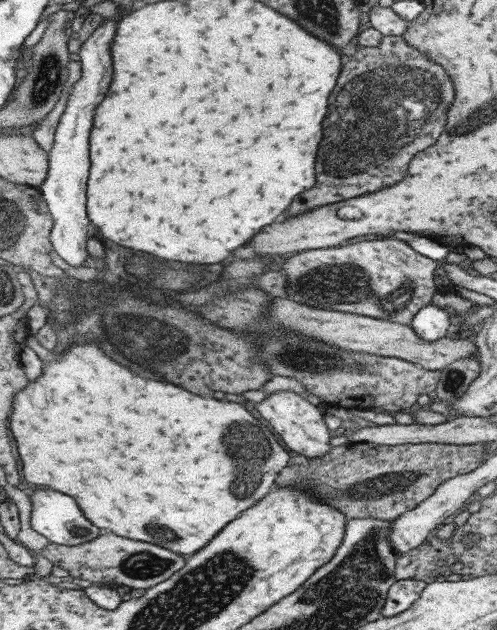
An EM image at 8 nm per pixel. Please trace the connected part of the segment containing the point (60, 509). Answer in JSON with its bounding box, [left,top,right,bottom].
[28,487,106,546]

